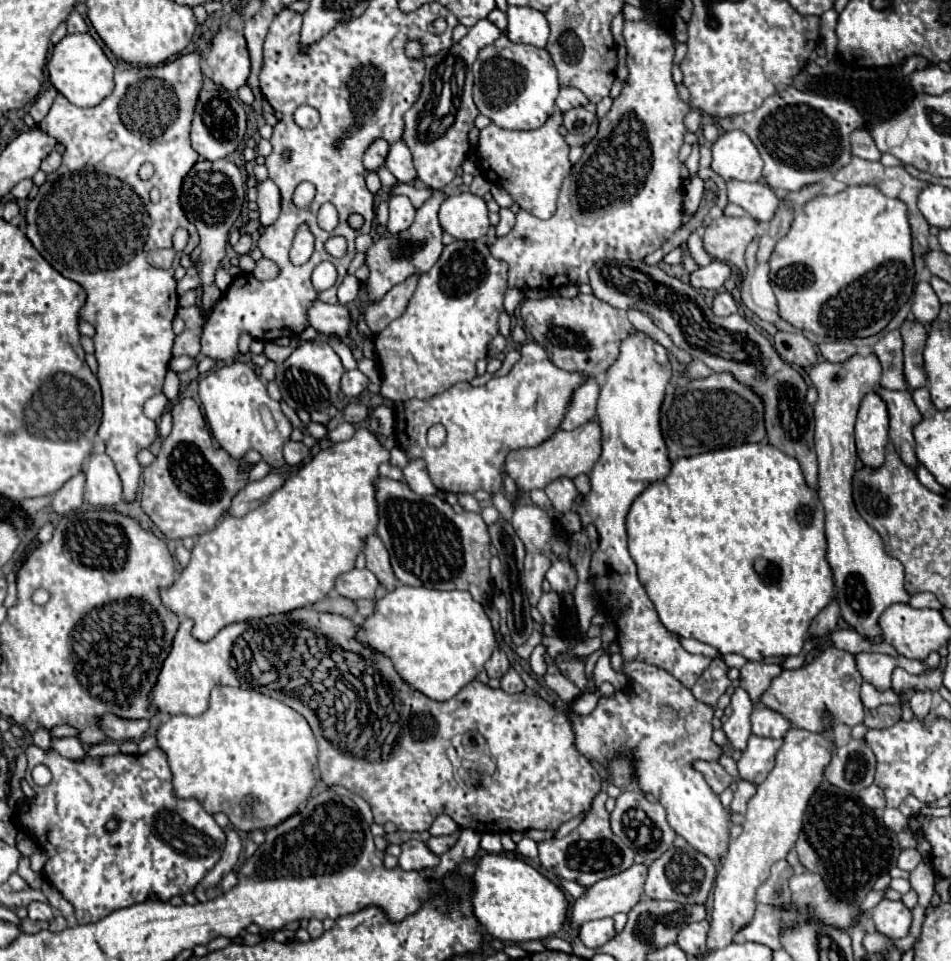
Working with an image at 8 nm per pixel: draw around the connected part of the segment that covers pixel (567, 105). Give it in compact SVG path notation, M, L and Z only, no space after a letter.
M563 87L559 91L559 97L557 97L555 103L565 113L565 111L575 109L575 107L585 107L589 101L587 101L587 97L579 89L575 89L575 87Z

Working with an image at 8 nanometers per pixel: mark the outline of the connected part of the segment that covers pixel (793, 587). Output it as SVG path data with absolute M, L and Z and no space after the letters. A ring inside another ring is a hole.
M745 443L739 447L707 451L693 457L679 457L665 479L651 483L631 505L627 515L627 537L629 553L637 565L637 575L645 587L649 599L653 601L661 623L677 633L679 637L693 637L707 645L713 645L719 653L739 653L749 661L763 661L777 655L797 655L803 647L803 639L809 631L813 617L833 599L833 573L827 563L827 543L825 543L825 517L823 505L817 499L817 491L809 489L799 463L781 453L769 443ZM757 613L761 613L761 637L757 637Z

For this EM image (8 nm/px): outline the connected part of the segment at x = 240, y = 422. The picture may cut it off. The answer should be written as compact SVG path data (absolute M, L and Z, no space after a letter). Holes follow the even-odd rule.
M233 361L229 365L221 365L219 369L207 373L199 381L199 399L205 409L205 417L209 421L209 429L217 443L235 459L241 459L249 449L257 449L273 469L285 465L283 459L283 445L289 441L291 435L291 421L283 415L281 405L267 395L267 387L255 375L255 371L243 363ZM259 405L267 405L275 419L275 429L267 429L259 415Z

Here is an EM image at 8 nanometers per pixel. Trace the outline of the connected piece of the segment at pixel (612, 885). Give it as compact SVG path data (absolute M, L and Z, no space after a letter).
M633 865L629 867L627 871L621 871L613 877L607 877L607 879L601 879L597 881L595 885L587 887L585 889L585 895L575 899L575 903L571 905L571 927L577 929L581 927L583 923L591 921L591 919L603 919L603 917L613 917L615 913L623 911L623 913L629 913L631 907L639 901L641 893L643 893L643 883L645 883L645 877L647 877L647 865Z

